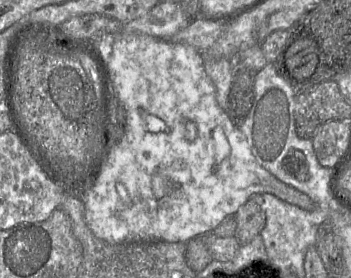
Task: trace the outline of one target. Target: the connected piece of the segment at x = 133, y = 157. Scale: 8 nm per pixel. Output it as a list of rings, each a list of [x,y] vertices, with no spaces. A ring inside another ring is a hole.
[[[122,29],[122,32],[115,36],[112,53],[107,63],[111,85],[113,85],[116,96],[126,110],[126,129],[120,143],[112,145],[112,150],[101,169],[94,187],[82,197],[85,221],[97,238],[112,245],[159,241],[187,243],[200,235],[212,234],[214,229],[227,217],[234,217],[238,209],[255,194],[270,193],[303,210],[312,211],[315,209],[315,203],[308,195],[281,182],[258,163],[240,127],[218,104],[216,88],[205,70],[202,52],[187,44],[172,42],[168,39],[159,39],[141,33],[127,33],[123,32]]]

